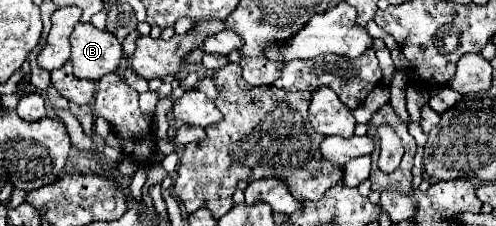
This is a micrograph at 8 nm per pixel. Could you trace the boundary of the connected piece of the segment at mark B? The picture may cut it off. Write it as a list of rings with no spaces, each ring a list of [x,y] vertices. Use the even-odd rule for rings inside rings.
[[[78,23],[70,37],[74,77],[100,81],[106,73],[114,73],[122,61],[122,45],[108,31],[100,31],[90,23]]]

